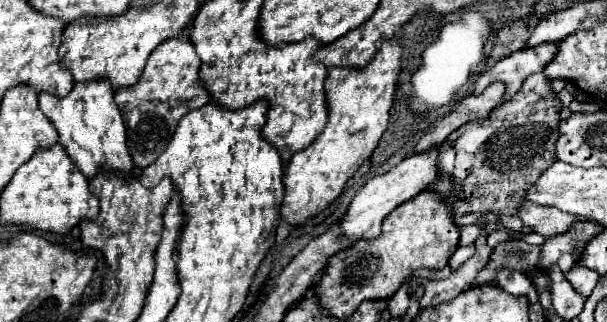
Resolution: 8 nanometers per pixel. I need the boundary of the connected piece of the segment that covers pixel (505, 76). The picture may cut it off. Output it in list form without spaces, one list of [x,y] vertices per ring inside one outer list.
[[[540,44],[534,48],[524,48],[510,54],[508,58],[496,62],[488,72],[484,72],[484,76],[476,82],[474,94],[478,96],[492,82],[506,82],[508,98],[512,98],[520,90],[524,78],[528,78],[534,72],[540,72],[554,58],[556,50],[558,50],[558,44]]]

